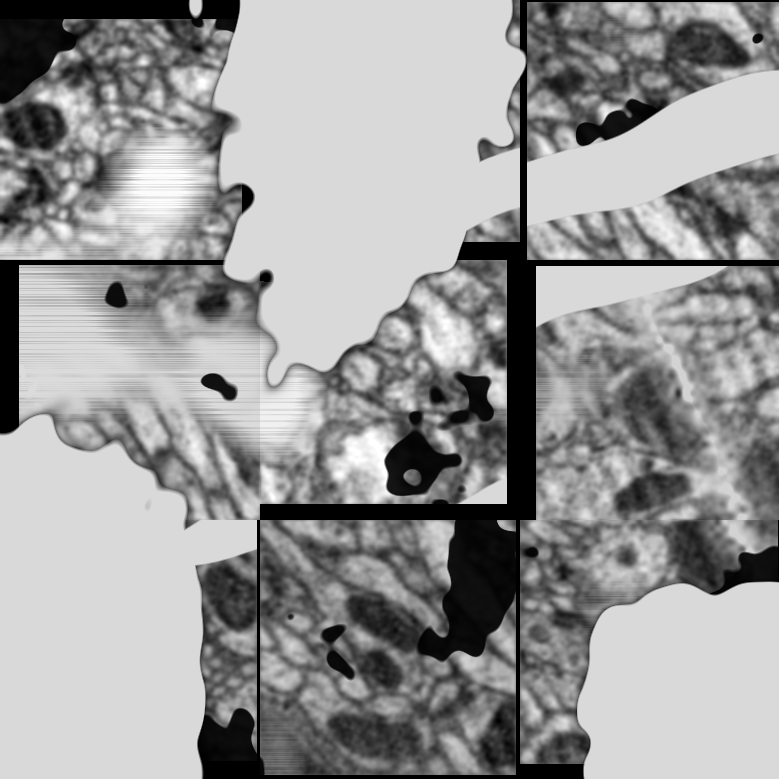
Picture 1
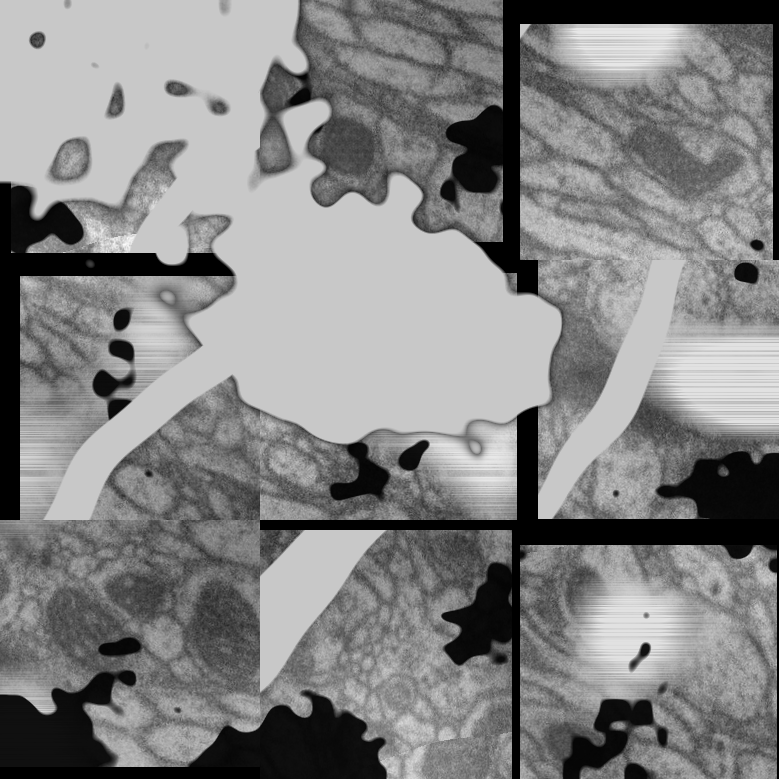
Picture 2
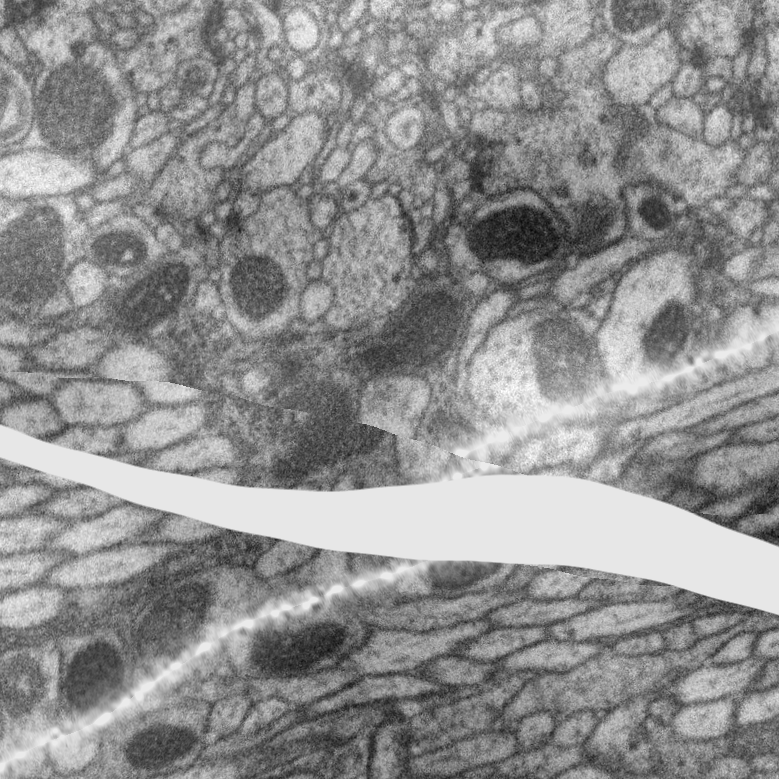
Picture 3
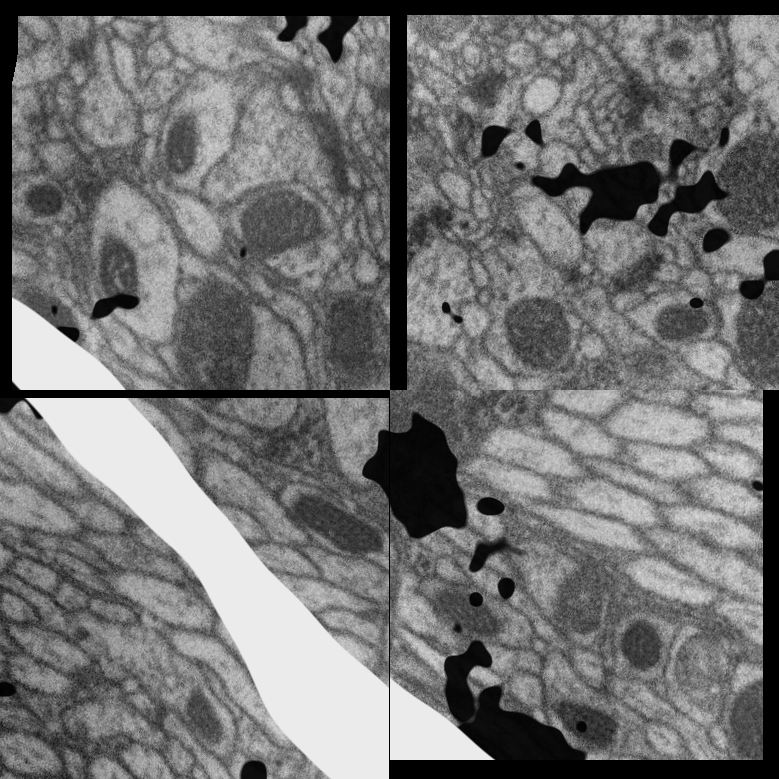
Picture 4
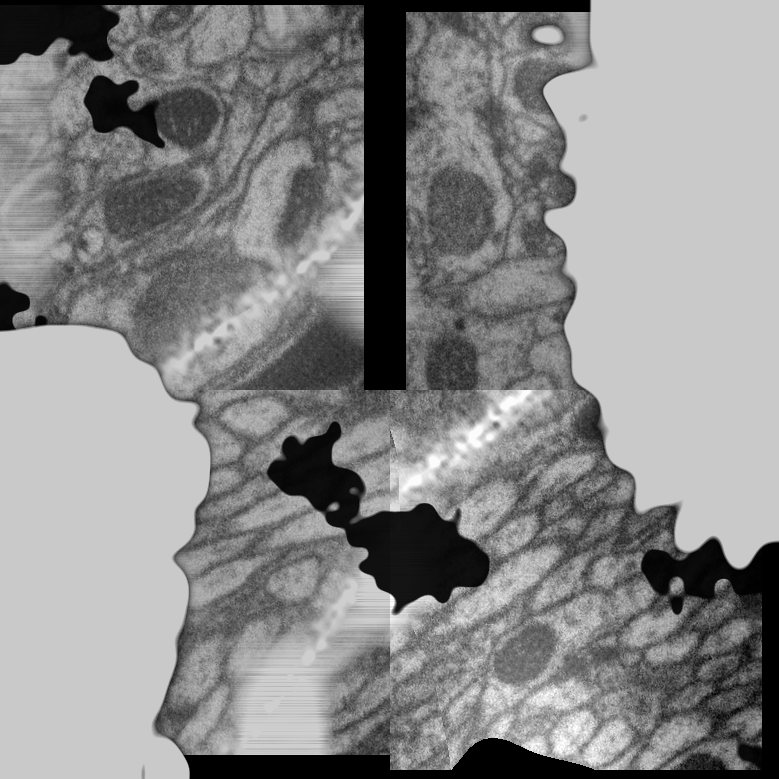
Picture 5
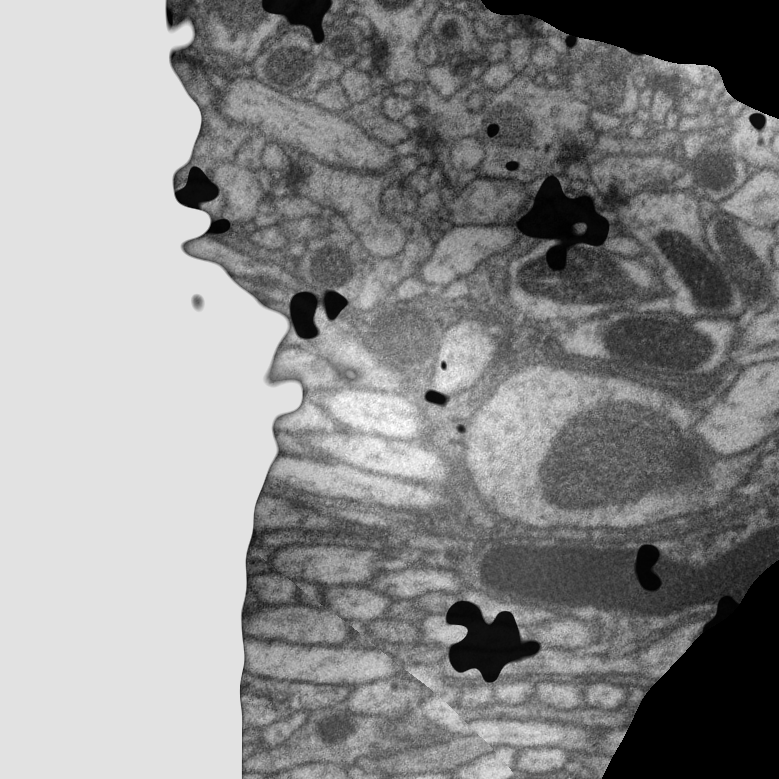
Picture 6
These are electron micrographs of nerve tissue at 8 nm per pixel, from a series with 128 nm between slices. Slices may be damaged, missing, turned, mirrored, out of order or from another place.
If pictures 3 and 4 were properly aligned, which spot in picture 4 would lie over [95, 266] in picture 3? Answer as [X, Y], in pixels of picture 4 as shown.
[710, 344]

